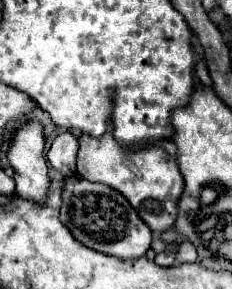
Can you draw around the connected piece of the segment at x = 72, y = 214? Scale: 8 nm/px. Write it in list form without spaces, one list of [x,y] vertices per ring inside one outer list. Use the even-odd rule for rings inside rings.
[[[76,175],[64,179],[60,221],[82,245],[120,259],[142,257],[152,241],[150,227],[144,225],[144,221],[138,217],[138,211],[132,209],[124,195],[104,183],[92,183]]]

